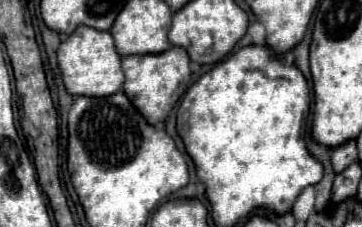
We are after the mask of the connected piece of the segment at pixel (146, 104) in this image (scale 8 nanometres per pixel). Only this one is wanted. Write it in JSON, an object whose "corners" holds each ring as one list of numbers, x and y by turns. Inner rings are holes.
{"corners":[[170,47,158,55,128,55,122,59,122,71,126,75,124,93,130,97,130,103,150,121,150,125,160,125,178,103,178,99,186,93,190,85,190,59,186,49]]}

